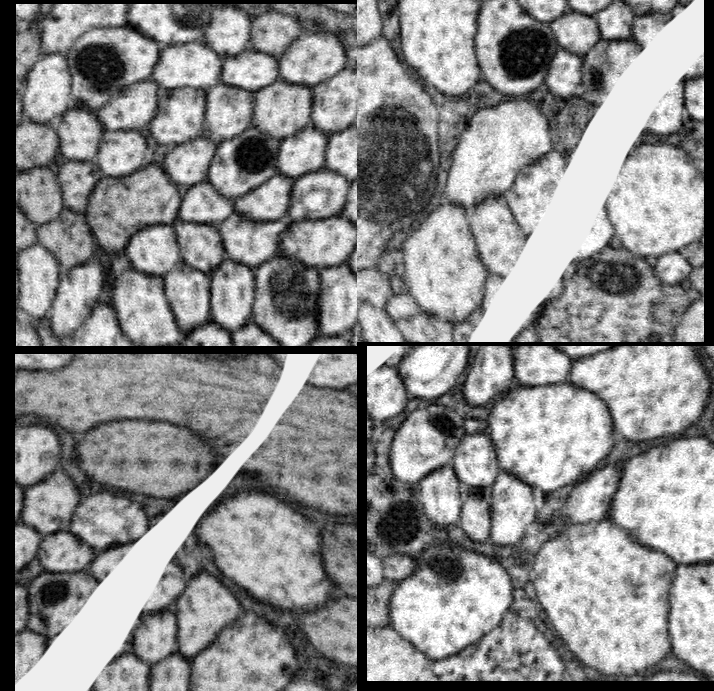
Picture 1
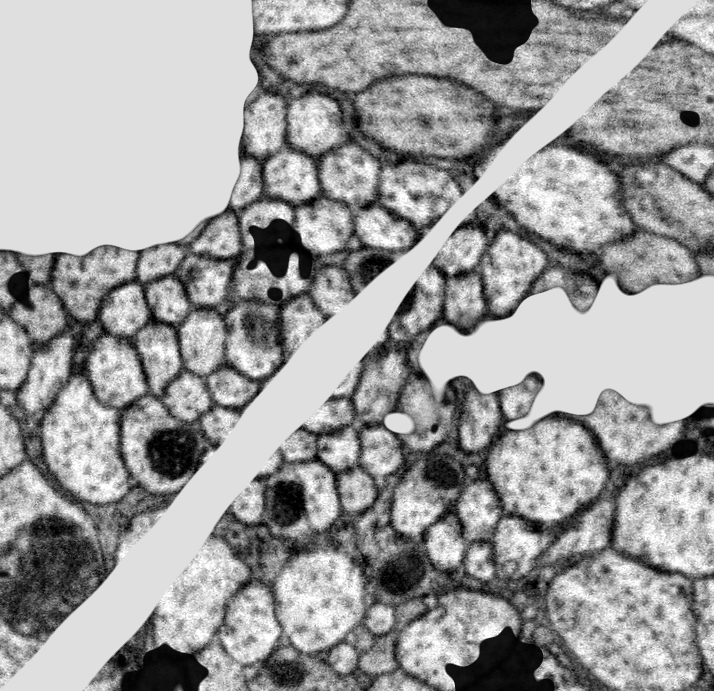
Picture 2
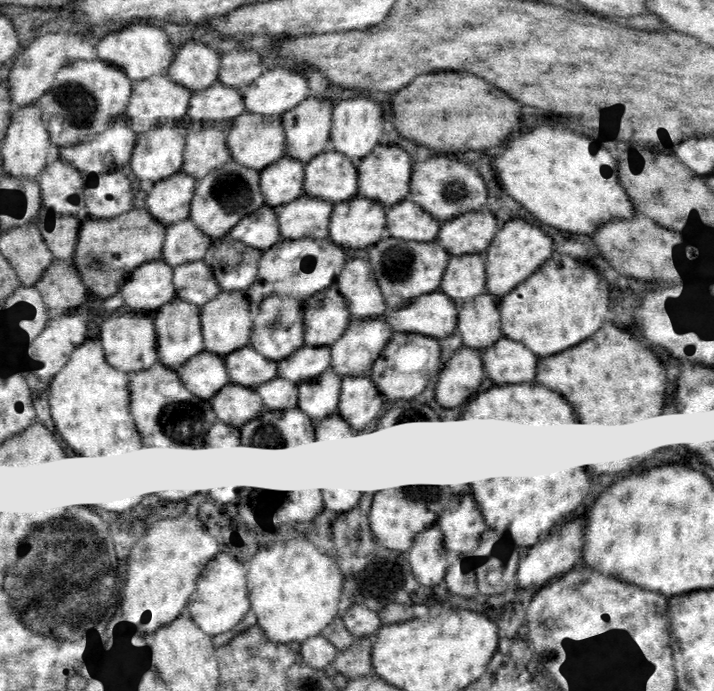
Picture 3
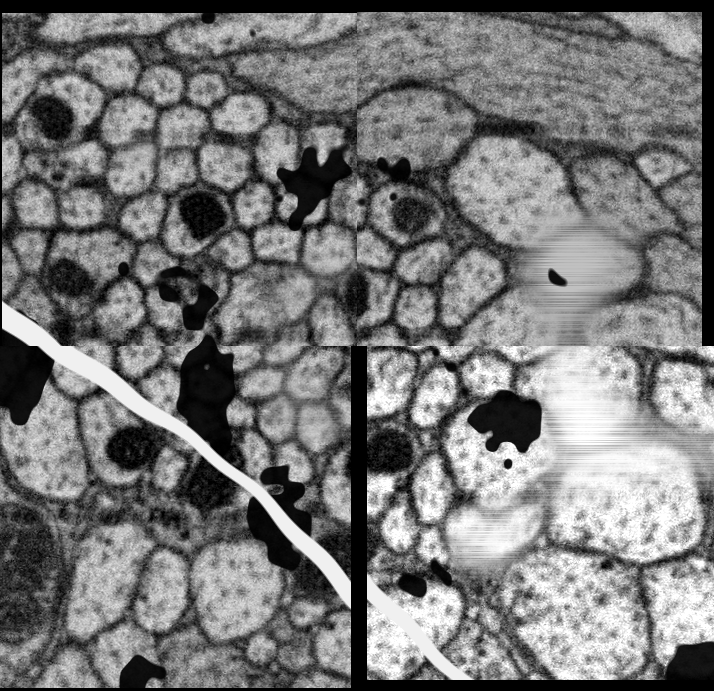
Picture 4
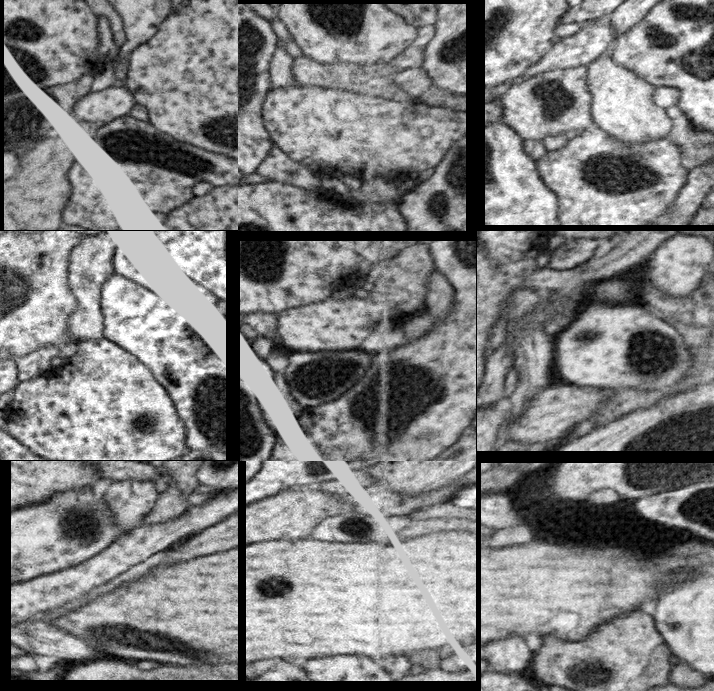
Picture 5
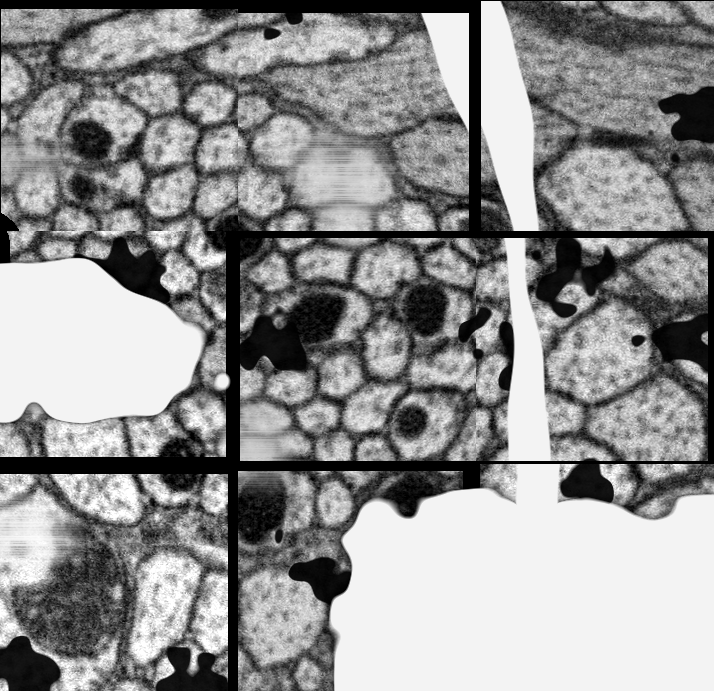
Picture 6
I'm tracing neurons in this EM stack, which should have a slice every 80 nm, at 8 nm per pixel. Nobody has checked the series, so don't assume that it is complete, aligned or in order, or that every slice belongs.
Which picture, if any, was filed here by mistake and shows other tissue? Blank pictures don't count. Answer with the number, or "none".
5

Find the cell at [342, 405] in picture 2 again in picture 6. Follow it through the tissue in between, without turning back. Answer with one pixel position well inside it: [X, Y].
[321, 415]

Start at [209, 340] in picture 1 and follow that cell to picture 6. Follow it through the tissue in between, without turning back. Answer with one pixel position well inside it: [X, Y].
[204, 415]

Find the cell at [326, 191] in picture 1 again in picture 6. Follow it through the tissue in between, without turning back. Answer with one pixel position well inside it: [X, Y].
[326, 263]

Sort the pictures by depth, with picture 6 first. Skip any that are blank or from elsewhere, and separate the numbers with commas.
6, 4, 3, 2, 1

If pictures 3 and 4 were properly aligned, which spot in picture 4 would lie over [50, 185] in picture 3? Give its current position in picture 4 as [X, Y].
[26, 193]

